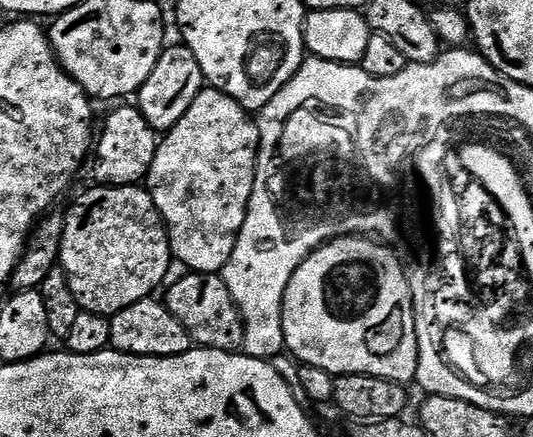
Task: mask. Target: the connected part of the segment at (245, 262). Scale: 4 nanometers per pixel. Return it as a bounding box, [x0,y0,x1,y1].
[221,179,335,362]

